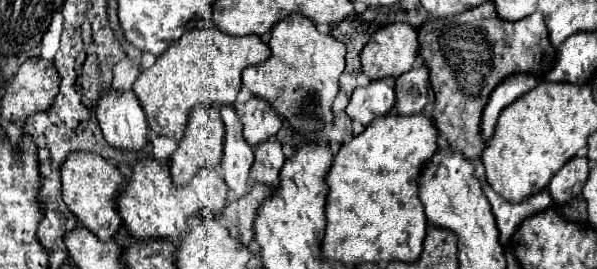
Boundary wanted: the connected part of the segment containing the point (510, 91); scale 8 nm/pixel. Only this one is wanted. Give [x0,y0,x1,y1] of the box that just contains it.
[482,74,538,140]

